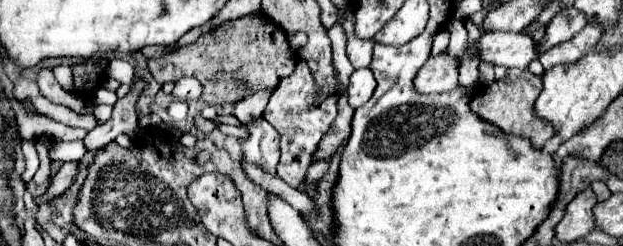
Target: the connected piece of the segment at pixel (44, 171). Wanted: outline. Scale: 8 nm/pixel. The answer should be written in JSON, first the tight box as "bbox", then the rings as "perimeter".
{"bbox":[32,142,52,185],"perimeter":[[[36,142],[35,147],[39,155],[40,165],[32,181],[39,183],[37,185],[40,185],[45,182],[50,176],[52,160],[49,157],[49,150],[43,144]]]}

